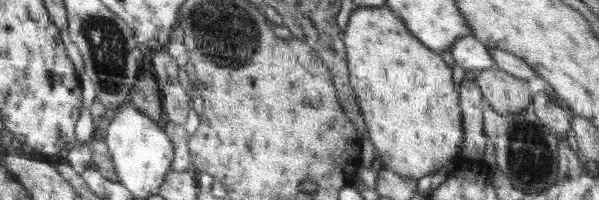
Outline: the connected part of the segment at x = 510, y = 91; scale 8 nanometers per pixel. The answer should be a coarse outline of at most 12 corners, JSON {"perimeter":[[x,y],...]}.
{"perimeter":[[501,69],[477,73],[482,98],[497,114],[531,107],[527,81]]}

